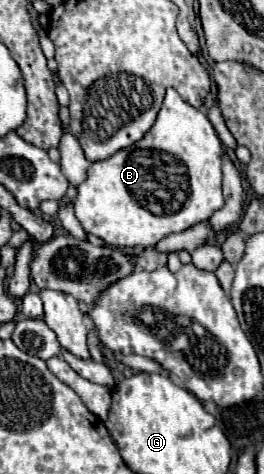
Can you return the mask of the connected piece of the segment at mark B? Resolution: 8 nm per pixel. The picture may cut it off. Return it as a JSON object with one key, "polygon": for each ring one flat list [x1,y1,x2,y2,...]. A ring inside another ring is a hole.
{"polygon":[[166,89,162,109,152,129,134,145,120,149,104,161,96,161,88,169,88,179,78,187,74,211,86,233,106,241,110,247,148,249,170,233,184,231,194,223,206,221,214,211,222,209,222,143,208,121,196,107,188,105,176,89]]}

